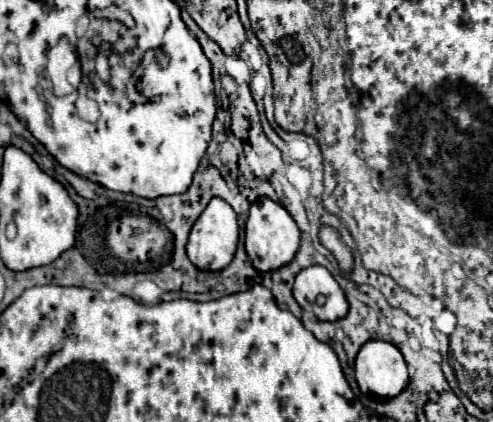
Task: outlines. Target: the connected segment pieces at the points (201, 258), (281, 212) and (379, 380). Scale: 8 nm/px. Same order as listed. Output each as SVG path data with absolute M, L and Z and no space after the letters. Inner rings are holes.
M213 197L191 229L189 243L187 243L187 255L191 263L201 271L221 271L231 263L235 255L237 237L239 237L239 225L237 225L237 215L233 207L227 201Z
M261 197L257 199L251 209L249 209L249 217L245 223L245 251L251 259L251 265L257 271L275 271L287 263L293 261L297 249L299 249L299 227L293 221L293 217L275 201Z
M367 341L361 347L355 359L355 377L361 393L379 397L395 397L409 383L401 351L387 341Z

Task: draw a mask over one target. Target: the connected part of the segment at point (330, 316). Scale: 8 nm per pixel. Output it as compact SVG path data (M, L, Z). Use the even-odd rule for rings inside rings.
M321 265L307 267L295 277L293 295L301 309L315 313L319 321L337 321L349 311L343 289Z

